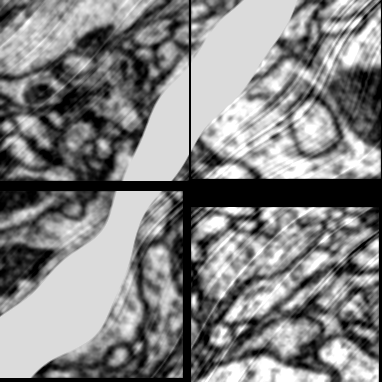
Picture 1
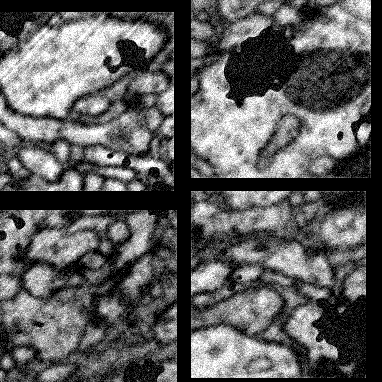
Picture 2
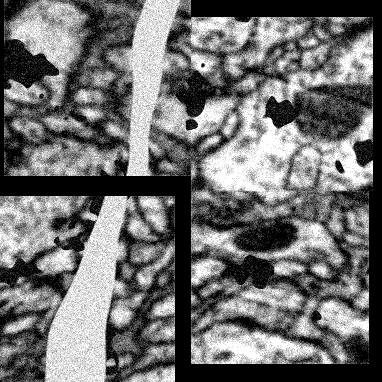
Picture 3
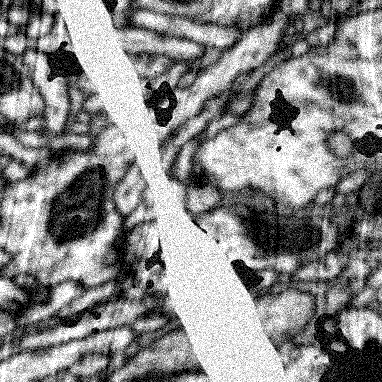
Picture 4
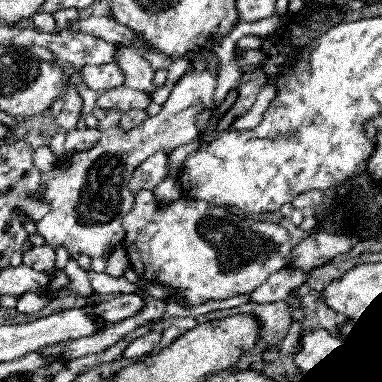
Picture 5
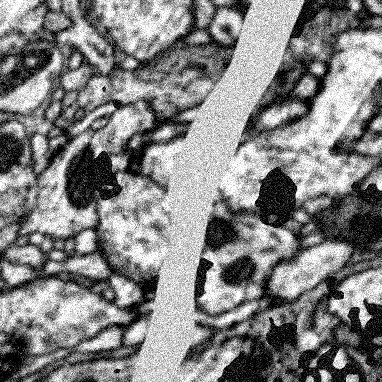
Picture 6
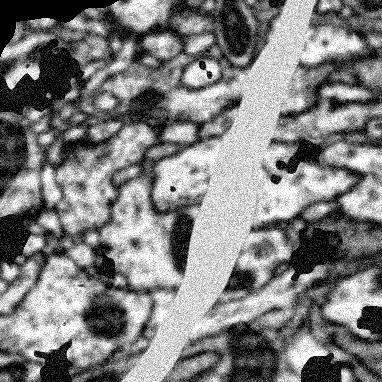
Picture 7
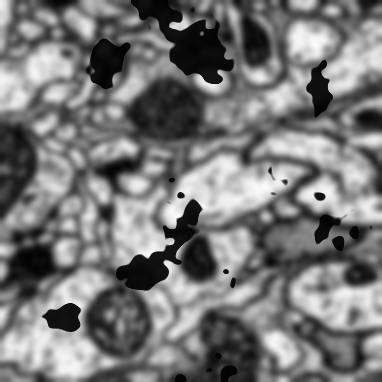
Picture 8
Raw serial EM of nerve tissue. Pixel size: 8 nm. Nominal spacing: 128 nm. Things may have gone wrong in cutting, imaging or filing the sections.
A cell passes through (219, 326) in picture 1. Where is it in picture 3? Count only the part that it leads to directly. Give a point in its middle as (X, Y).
(162, 331)

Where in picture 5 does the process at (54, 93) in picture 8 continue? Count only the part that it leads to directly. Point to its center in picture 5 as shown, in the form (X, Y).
(103, 78)

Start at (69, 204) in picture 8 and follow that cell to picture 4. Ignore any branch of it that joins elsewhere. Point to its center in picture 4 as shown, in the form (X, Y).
(17, 171)

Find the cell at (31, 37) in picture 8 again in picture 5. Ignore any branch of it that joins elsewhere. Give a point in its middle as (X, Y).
(106, 29)

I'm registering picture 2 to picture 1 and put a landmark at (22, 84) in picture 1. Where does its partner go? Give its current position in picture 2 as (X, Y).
(33, 125)

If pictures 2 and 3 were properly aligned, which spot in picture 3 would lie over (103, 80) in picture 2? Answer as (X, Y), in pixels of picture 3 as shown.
(105, 52)

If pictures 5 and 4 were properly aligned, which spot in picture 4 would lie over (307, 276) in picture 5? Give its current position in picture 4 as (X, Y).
(339, 263)

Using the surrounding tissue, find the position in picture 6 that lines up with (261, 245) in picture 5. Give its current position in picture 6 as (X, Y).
(273, 248)

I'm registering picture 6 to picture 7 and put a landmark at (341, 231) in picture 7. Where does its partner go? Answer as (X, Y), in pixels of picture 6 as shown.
(343, 228)

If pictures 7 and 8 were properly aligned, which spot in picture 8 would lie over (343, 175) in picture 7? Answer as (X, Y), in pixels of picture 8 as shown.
(321, 165)

